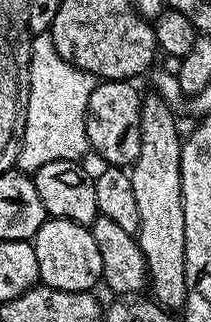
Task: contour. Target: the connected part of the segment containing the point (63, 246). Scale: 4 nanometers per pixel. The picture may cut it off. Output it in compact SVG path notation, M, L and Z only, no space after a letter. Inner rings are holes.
M45 218L34 237L34 246L38 257L39 282L43 286L63 291L91 292L92 286L101 282L104 273L102 253L98 253L98 245L94 245L92 232L85 224L69 219Z

